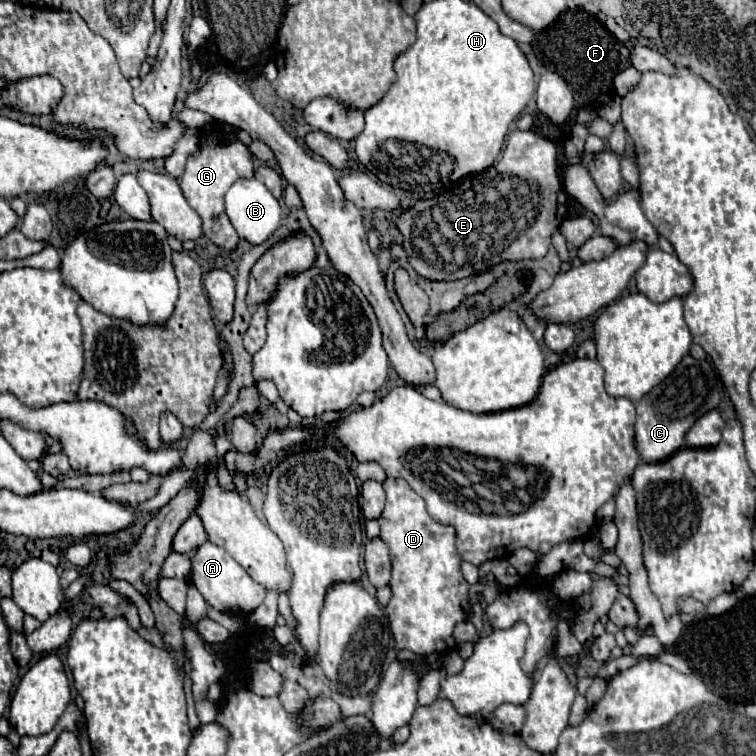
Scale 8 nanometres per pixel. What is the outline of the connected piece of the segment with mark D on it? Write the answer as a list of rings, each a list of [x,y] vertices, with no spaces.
[[[386,478],[382,484],[386,488],[386,508],[382,510],[378,524],[380,524],[380,538],[388,544],[392,556],[392,600],[386,606],[390,628],[396,640],[398,650],[410,650],[418,656],[430,652],[450,652],[456,642],[452,638],[452,630],[456,622],[466,620],[470,612],[470,598],[468,598],[468,582],[460,572],[460,556],[456,552],[456,536],[450,526],[442,526],[430,518],[426,512],[424,500],[408,486],[402,478]]]

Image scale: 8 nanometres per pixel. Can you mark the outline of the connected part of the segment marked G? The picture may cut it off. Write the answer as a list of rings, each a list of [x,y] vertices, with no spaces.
[[[206,128],[204,136],[202,136],[202,144],[200,144],[200,154],[196,154],[188,160],[186,172],[180,178],[180,188],[182,188],[188,204],[202,218],[202,228],[204,228],[206,238],[210,238],[222,250],[236,248],[236,244],[240,240],[238,234],[234,232],[234,226],[230,224],[230,220],[226,220],[226,212],[224,212],[224,204],[222,204],[222,196],[226,194],[226,188],[230,188],[230,184],[234,184],[234,180],[238,180],[238,176],[254,176],[252,154],[248,152],[248,148],[242,142],[232,140],[232,144],[228,144],[218,132],[214,132],[212,128]]]

